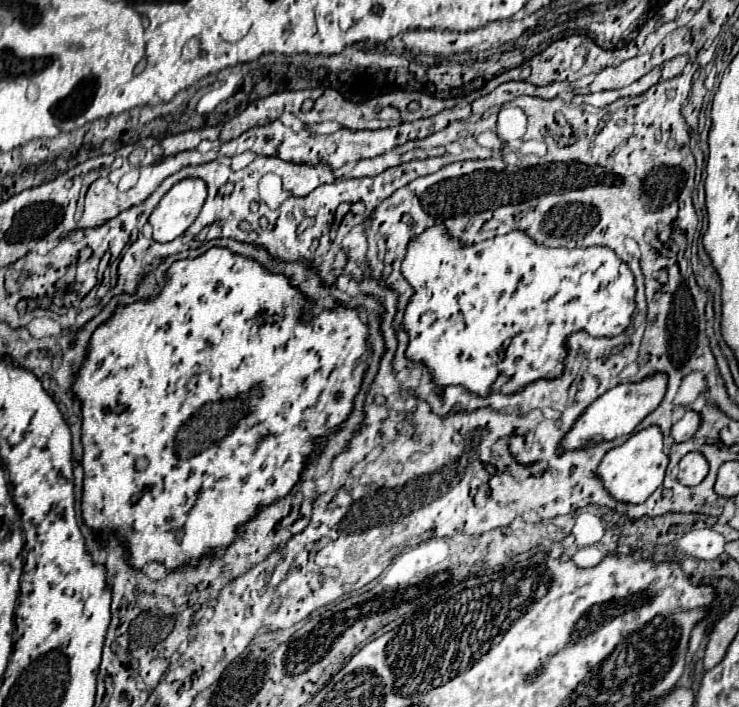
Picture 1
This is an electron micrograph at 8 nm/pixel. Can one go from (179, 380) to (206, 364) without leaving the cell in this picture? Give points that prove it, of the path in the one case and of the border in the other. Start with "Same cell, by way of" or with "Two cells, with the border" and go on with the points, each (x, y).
Same cell, by way of (186, 376)

